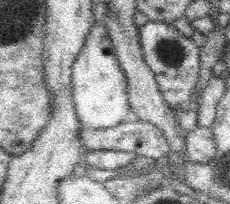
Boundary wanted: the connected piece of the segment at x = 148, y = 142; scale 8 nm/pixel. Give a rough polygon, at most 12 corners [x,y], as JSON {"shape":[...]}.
{"shape":[[144,120],[82,129],[84,153],[124,151],[157,160],[170,152]]}

